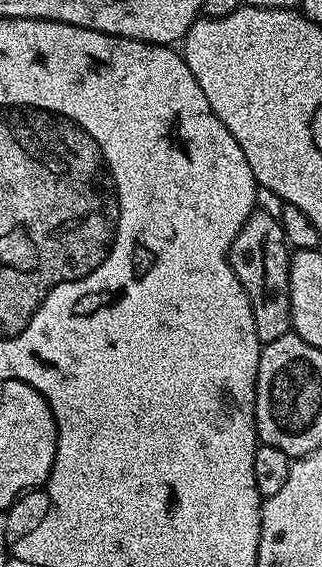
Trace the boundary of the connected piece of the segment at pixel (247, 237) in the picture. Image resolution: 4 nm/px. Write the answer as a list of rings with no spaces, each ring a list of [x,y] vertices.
[[[252,210],[241,232],[237,232],[233,240],[231,250],[227,253],[227,261],[249,296],[249,304],[253,308],[253,324],[257,324],[260,343],[266,344],[292,333],[289,296],[291,254],[279,220],[269,216],[269,212],[264,210]]]

